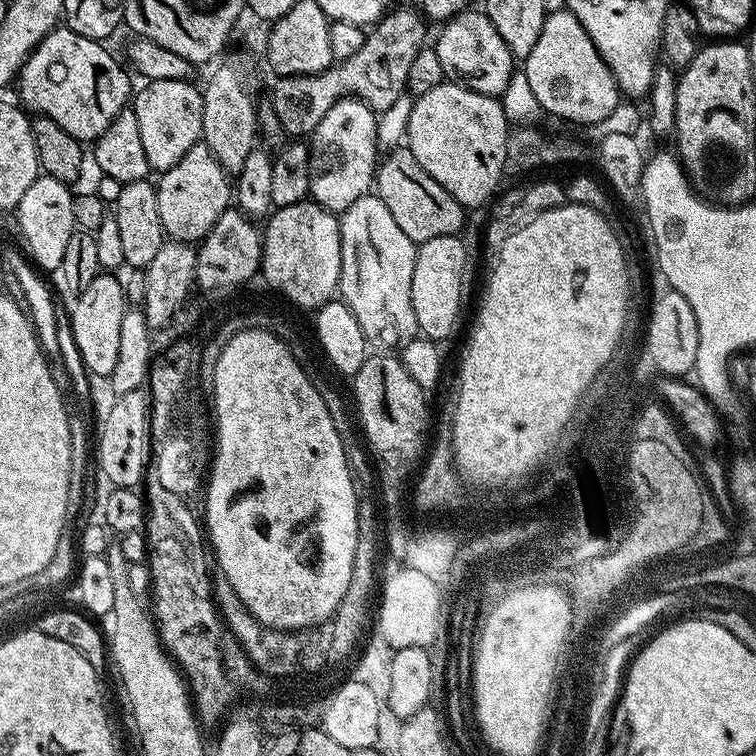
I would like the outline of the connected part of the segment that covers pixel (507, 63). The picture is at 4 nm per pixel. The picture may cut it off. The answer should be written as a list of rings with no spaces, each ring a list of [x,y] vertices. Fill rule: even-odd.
[[[465,10],[441,28],[444,29],[434,41],[434,47],[445,77],[449,81],[464,84],[478,94],[503,97],[514,71],[514,57],[506,42],[502,42],[502,34],[494,30],[494,22],[490,22],[488,15],[483,10]]]

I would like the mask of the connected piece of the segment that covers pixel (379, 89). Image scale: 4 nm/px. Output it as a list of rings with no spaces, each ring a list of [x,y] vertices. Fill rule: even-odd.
[[[407,6],[395,8],[365,35],[362,50],[358,50],[358,54],[353,54],[348,60],[333,63],[332,67],[318,74],[278,76],[271,81],[270,103],[285,133],[288,131],[292,138],[311,137],[318,122],[326,118],[326,110],[347,96],[355,96],[357,100],[366,102],[366,106],[370,106],[373,112],[381,114],[394,106],[400,96],[405,95],[410,66],[418,50],[425,47],[424,35],[429,25],[416,9]]]

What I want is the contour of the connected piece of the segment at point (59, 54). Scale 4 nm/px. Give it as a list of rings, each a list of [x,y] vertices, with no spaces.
[[[66,26],[56,27],[53,32],[46,34],[46,38],[42,38],[42,42],[38,42],[38,46],[28,55],[28,61],[20,68],[19,103],[29,113],[58,122],[58,126],[62,126],[62,130],[66,130],[66,134],[70,134],[76,140],[94,142],[106,131],[110,122],[114,122],[117,114],[129,107],[134,96],[133,77],[129,69],[120,68],[119,62],[104,47],[101,41],[86,38]]]

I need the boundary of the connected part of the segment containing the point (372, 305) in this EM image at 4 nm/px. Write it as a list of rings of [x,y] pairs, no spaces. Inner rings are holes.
[[[369,194],[358,198],[354,206],[350,206],[339,217],[340,241],[342,242],[342,270],[340,271],[340,287],[338,289],[339,299],[344,301],[350,310],[354,310],[354,318],[358,318],[358,324],[362,326],[362,334],[366,334],[369,345],[376,350],[399,350],[405,348],[411,340],[417,339],[418,329],[414,318],[414,302],[410,302],[410,278],[414,278],[414,262],[416,261],[417,245],[406,234],[402,234],[402,229],[398,227],[398,222],[394,222],[394,217],[390,215],[390,210],[386,210],[386,202],[382,202],[379,196]]]

